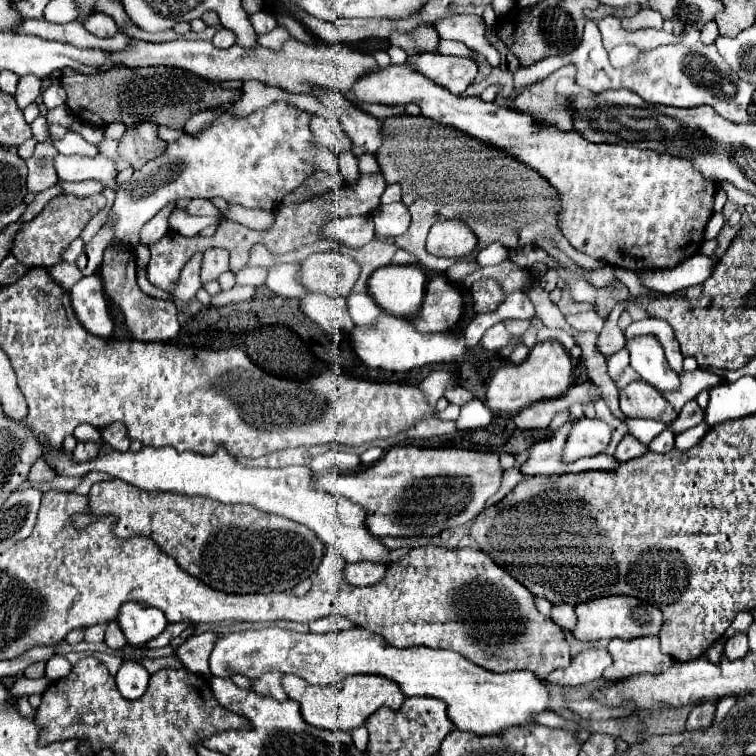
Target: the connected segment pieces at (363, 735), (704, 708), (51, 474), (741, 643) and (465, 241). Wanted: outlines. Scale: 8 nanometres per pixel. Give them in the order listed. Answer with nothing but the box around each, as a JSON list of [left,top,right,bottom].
[[351,726,369,752],[687,702,717,730],[27,458,57,482],[725,634,749,660],[427,220,477,258]]

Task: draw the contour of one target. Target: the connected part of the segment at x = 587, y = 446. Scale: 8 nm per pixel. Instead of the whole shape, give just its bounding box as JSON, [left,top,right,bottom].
[563,420,611,462]

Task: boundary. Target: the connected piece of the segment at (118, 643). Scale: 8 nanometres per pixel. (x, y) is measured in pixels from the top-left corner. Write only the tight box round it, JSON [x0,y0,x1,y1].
[105,622,127,650]

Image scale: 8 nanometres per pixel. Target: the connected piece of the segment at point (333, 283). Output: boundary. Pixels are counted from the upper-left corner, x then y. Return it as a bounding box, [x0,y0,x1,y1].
[299,252,359,296]

